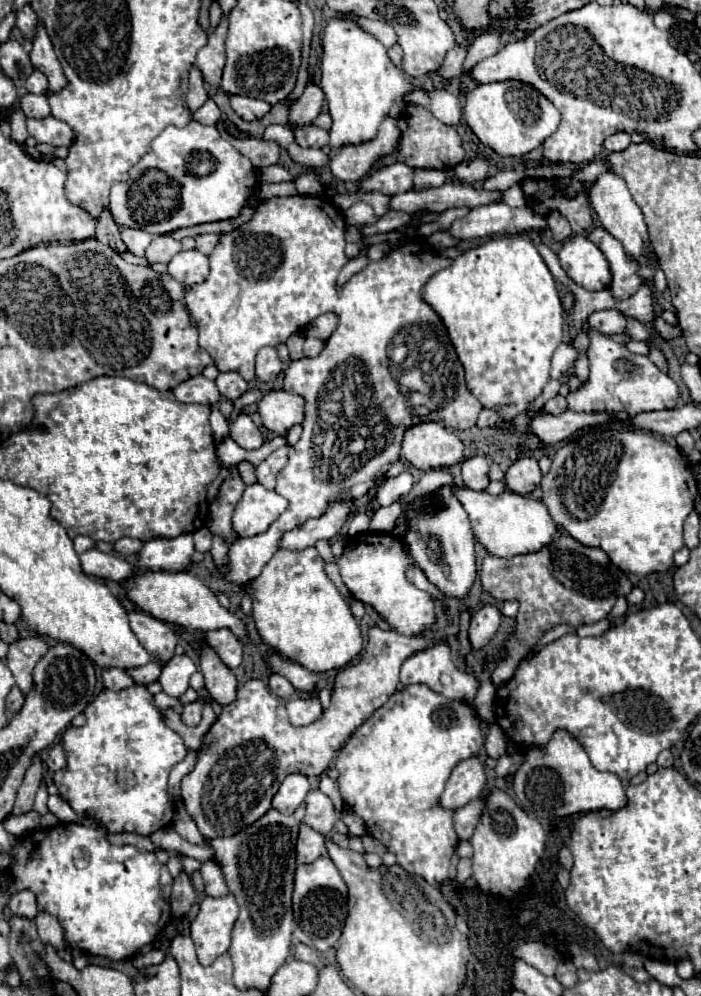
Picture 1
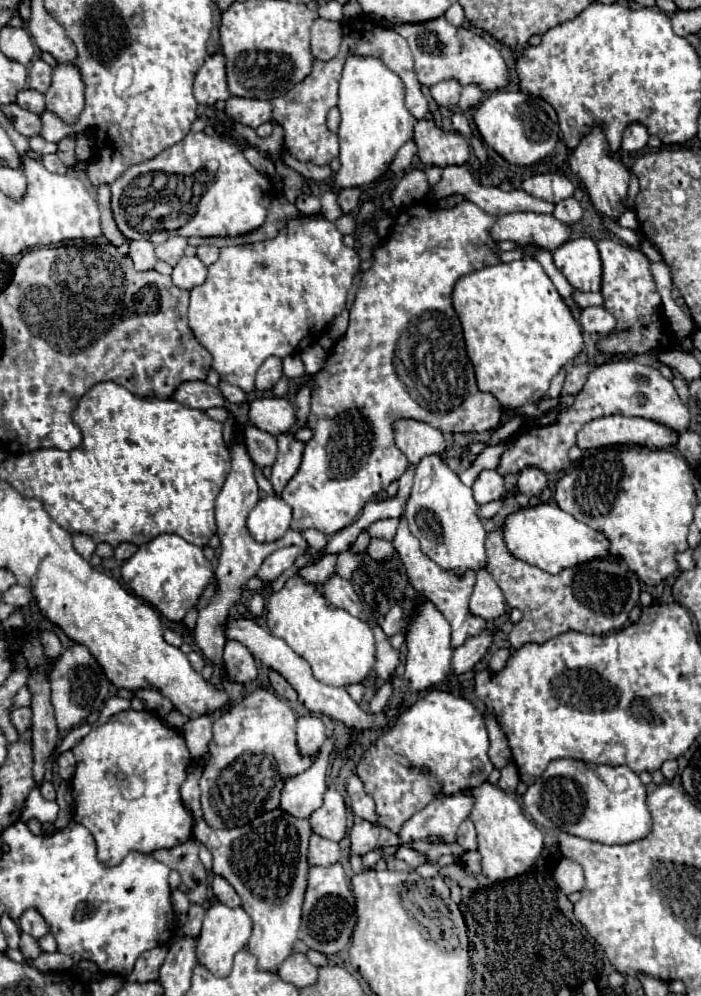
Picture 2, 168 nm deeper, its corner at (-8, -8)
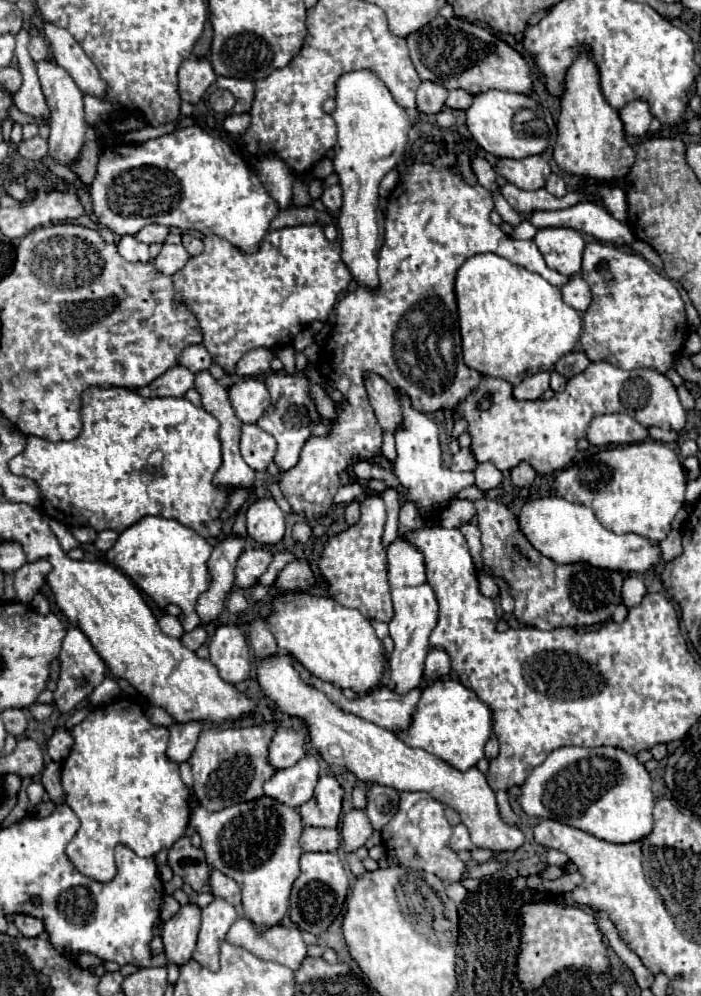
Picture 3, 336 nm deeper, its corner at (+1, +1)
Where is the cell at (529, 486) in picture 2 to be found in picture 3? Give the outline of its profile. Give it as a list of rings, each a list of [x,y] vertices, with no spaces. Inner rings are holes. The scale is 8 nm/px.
[[[521,462],[519,466],[515,466],[515,468],[511,470],[511,484],[517,486],[517,488],[531,486],[533,480],[535,480],[535,476],[537,476],[537,472],[533,470],[533,466],[527,464],[527,462]]]

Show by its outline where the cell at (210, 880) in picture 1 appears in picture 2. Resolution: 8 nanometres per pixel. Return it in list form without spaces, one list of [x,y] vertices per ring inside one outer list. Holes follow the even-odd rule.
[[[214,875],[214,879],[212,879],[212,891],[214,891],[214,895],[218,897],[220,903],[224,903],[228,907],[238,907],[240,905],[240,897],[236,895],[234,887],[224,877]]]

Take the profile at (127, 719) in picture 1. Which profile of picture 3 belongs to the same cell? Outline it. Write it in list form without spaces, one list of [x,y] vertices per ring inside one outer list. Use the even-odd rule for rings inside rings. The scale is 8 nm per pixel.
[[[117,700],[87,714],[87,718],[73,726],[73,750],[63,762],[63,788],[67,804],[77,814],[81,826],[65,854],[73,868],[97,882],[111,882],[117,874],[113,850],[115,844],[125,844],[141,856],[155,856],[159,850],[173,846],[183,836],[189,824],[189,790],[181,780],[179,766],[165,756],[169,730],[153,726],[135,702]]]

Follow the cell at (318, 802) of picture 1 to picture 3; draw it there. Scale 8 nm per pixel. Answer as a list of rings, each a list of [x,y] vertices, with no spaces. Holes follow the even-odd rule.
[[[321,776],[315,788],[315,794],[309,802],[299,808],[305,826],[323,826],[335,828],[341,816],[341,802],[345,790],[333,776]]]

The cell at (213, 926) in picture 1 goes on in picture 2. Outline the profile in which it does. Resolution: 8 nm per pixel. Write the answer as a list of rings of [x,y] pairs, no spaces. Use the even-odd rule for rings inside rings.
[[[214,903],[204,917],[204,925],[202,925],[202,933],[198,937],[196,943],[196,955],[198,955],[198,963],[208,967],[214,975],[218,977],[226,977],[232,969],[232,959],[238,951],[242,951],[250,939],[252,933],[252,921],[246,915],[246,911],[242,907],[226,907],[222,903]]]

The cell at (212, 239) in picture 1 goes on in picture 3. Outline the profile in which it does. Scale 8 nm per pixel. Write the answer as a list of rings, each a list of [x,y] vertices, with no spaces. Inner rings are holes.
[[[183,234],[183,246],[189,252],[189,256],[197,256],[203,252],[203,242],[201,238],[193,238],[189,234]]]

